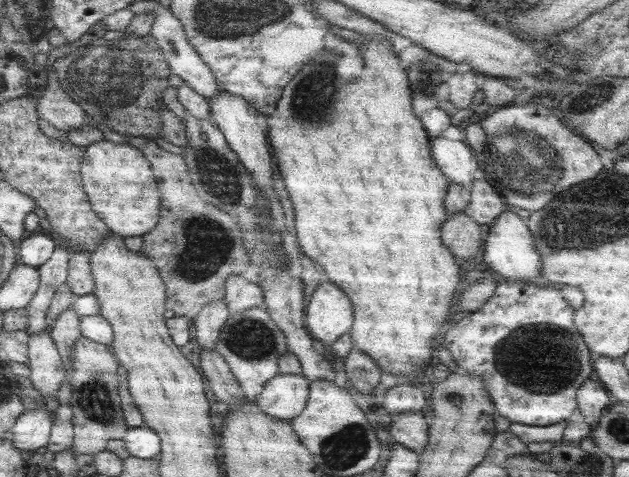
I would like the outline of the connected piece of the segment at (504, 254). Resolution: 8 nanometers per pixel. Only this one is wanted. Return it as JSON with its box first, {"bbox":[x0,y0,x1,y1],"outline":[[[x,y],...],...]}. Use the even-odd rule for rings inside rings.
{"bbox":[482,210,540,284],"outline":[[[506,210],[504,214],[500,214],[494,224],[490,226],[486,238],[484,238],[484,246],[482,246],[482,258],[484,264],[488,266],[488,270],[496,272],[498,276],[506,278],[506,282],[518,282],[518,284],[532,284],[530,278],[538,278],[540,274],[540,252],[534,246],[534,238],[528,232],[528,228],[524,226],[524,222],[512,214],[512,210]]]}

